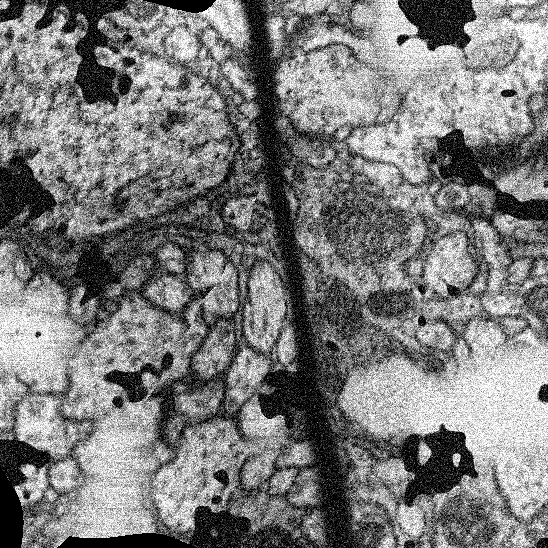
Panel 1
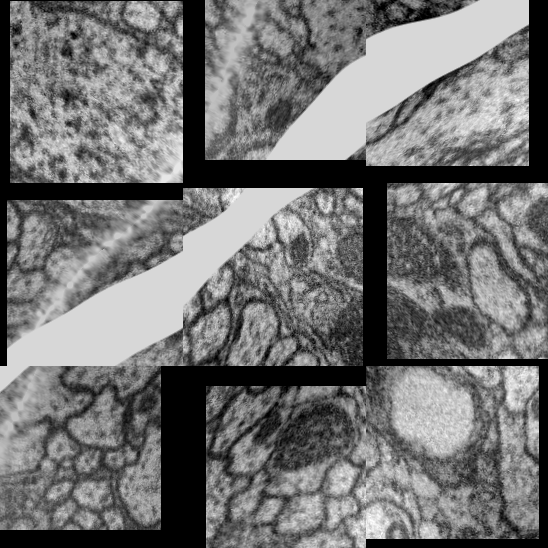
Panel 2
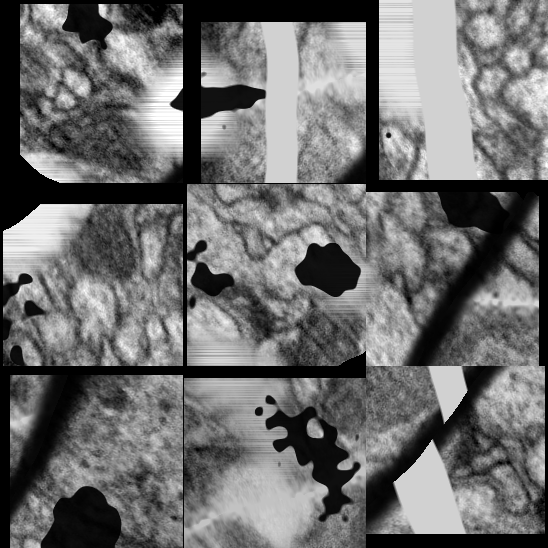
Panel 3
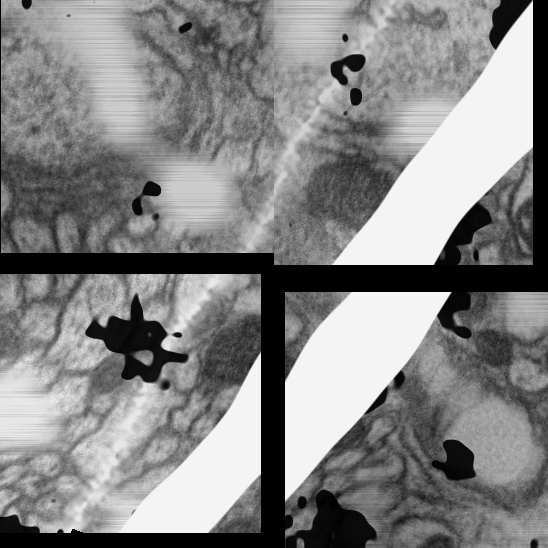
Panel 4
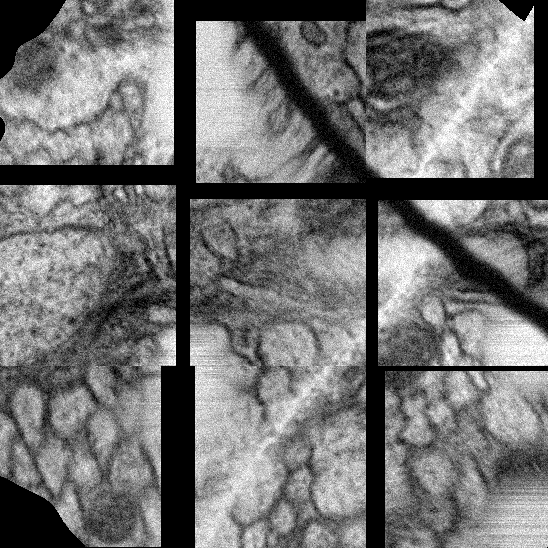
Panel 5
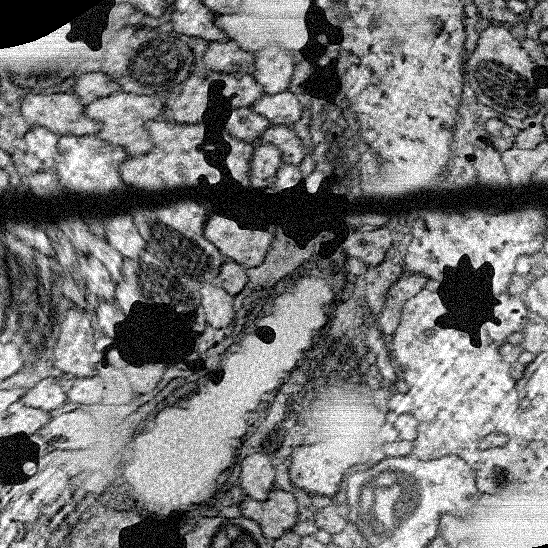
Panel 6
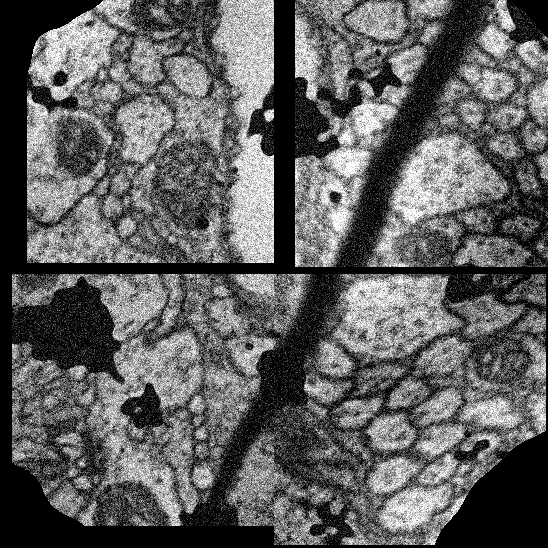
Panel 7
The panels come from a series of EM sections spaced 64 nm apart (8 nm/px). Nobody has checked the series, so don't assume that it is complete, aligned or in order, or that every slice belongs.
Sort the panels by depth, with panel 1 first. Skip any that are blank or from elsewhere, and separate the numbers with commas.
1, 2, 3, 4, 5, 6, 7

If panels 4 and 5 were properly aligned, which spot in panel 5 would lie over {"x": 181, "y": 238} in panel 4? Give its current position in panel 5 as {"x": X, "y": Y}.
{"x": 231, "y": 345}

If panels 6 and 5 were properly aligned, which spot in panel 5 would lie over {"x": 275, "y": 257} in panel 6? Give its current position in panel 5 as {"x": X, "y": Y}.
{"x": 290, "y": 308}

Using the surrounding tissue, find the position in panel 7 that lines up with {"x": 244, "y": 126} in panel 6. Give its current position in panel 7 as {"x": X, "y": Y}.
{"x": 385, "y": 372}

